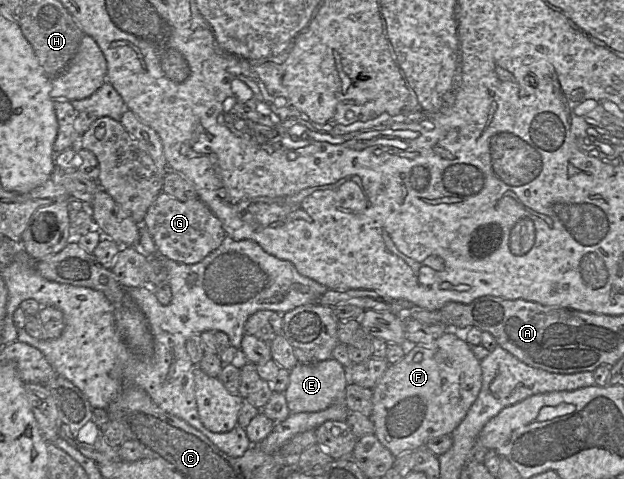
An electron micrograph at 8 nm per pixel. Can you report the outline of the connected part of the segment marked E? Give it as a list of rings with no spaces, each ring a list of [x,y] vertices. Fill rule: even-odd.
[[[333,358],[311,364],[298,363],[290,370],[289,384],[284,392],[290,412],[317,412],[328,408],[337,400],[342,400],[349,383],[345,369]]]

